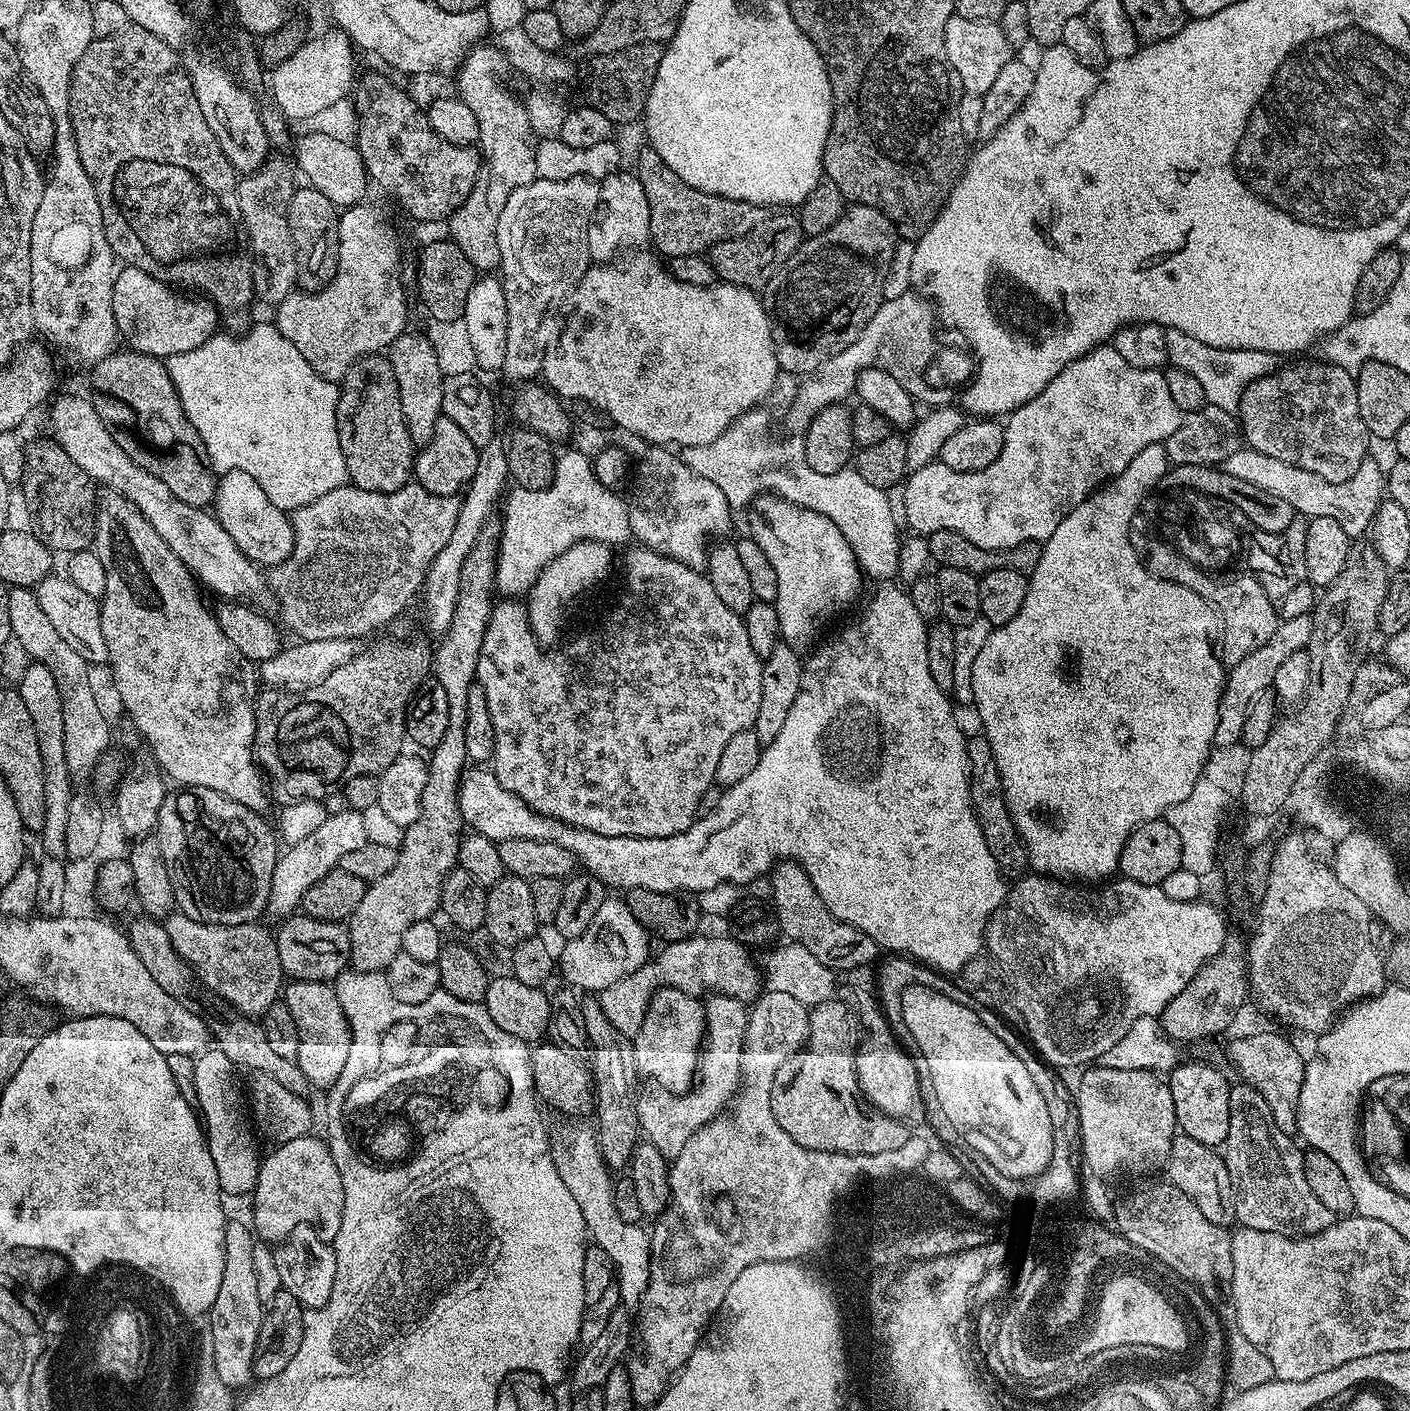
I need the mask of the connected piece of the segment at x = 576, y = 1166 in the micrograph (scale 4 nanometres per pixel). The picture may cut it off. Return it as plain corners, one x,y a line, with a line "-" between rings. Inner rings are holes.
584,1122
569,1123
572,1125
557,1140
555,1137
552,1148
554,1166
558,1170
562,1182
566,1182
566,1190
570,1190
570,1194
574,1194
574,1202
578,1202
578,1210
582,1210
587,1235
595,1244
602,1246
602,1250
606,1250
606,1254
610,1254
610,1258
614,1262
618,1273
621,1305
639,1305
648,1286
648,1271
652,1261
652,1238
647,1227
644,1229
644,1226
640,1224
622,1222
622,1217
618,1214
618,1206
614,1206
614,1176
607,1162
604,1161
603,1152
597,1140
597,1129
591,1123
590,1125
580,1123

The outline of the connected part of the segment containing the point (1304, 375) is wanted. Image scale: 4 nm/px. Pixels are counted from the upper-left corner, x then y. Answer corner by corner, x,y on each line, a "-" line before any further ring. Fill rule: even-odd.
1323,358
1315,359
1288,364
1285,368
1284,365
1277,367
1275,372
1246,386
1238,413
1240,431
1247,447
1262,450
1262,454
1270,454
1270,458
1282,458
1282,462
1290,462
1310,474
1318,474
1318,478
1329,480
1331,484
1341,484
1355,474
1364,460
1369,459
1370,437
1366,422
1362,422
1362,410
1358,410
1355,375

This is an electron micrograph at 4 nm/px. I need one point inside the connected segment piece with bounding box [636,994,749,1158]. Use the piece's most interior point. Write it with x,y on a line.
669,1119

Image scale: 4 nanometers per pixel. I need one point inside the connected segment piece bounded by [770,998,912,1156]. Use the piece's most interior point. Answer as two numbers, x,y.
815,1097

